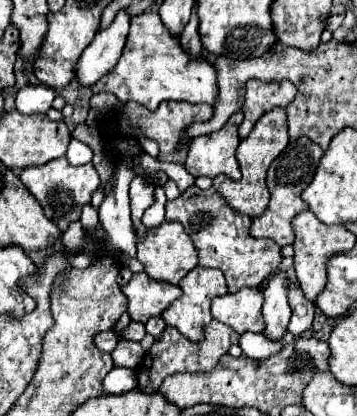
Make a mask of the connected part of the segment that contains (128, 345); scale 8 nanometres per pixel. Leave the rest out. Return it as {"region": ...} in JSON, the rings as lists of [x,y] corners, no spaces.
{"region":[[[120,340],[116,350],[112,352],[114,366],[126,366],[126,368],[138,366],[142,356],[144,356],[144,350],[140,342],[130,342],[130,340]]]}

